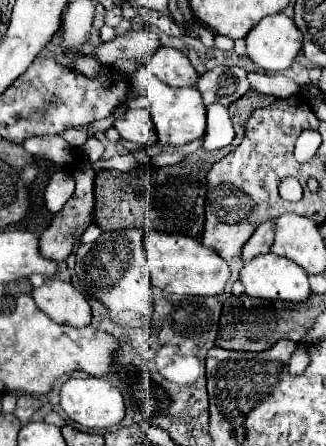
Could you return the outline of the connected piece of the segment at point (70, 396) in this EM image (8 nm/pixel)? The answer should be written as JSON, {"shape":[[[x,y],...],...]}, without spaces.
{"shape":[[[95,376],[67,380],[61,388],[61,408],[67,412],[67,416],[73,422],[81,424],[83,428],[97,428],[97,430],[115,426],[125,416],[125,404],[123,404],[121,390],[109,384],[107,380],[95,378]]]}

